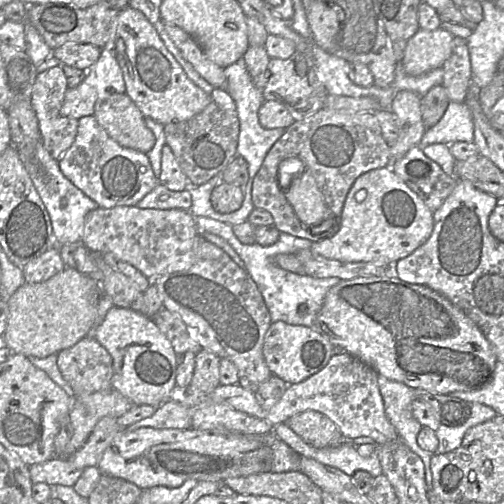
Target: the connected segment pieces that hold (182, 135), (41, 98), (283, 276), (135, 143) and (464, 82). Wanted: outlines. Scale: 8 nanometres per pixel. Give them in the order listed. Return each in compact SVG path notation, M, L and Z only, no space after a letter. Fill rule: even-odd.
M211 101L209 105L191 119L164 125L165 142L168 145L190 186L206 183L222 173L237 155L239 119L236 109L227 110Z
M59 65L37 74L30 97L31 106L38 120L41 142L51 156L57 160L71 147L78 129L78 119L60 114L67 89L67 79L62 66Z
M194 217L199 233L211 233L217 235L228 242L234 251L244 262L244 269L249 273L256 283L266 307L269 311L272 322L285 322L290 325L314 327L317 315L324 303L329 290L337 285L341 279L337 277L315 278L306 275L299 275L284 270L273 263L272 258L279 254L293 254L300 250L309 250L312 241L298 238L286 233L280 233L276 243L270 246L261 246L259 244L241 243L233 233L233 226L207 217ZM305 305L307 314L300 317L297 313L298 307Z
M126 93L100 97L96 101L93 115L121 146L143 153L154 147L156 139L146 125L146 118Z
M454 39L451 56L444 62L443 83L450 101L463 103L471 85L471 62L466 40Z

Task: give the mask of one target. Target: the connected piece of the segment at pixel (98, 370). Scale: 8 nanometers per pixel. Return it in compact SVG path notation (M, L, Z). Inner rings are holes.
M92 335L57 354L57 365L75 395L111 388L112 357Z

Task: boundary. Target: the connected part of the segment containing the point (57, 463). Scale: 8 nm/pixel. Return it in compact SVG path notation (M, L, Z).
M53 457L50 460L29 466L32 483L71 486L77 482L83 469L76 468L67 457Z

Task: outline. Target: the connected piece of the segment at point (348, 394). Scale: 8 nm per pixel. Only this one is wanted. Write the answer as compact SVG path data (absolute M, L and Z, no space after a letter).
M335 353L322 370L298 384L288 386L282 397L270 405L262 404L255 392L238 384L220 384L207 395L192 395L186 390L175 389L168 400L177 401L192 408L199 408L202 405L225 404L266 420L274 426L284 424L296 414L315 411L331 420L339 429L344 440L370 437L376 445L381 445L394 441L398 437L395 428L385 414L378 379L378 373L371 366L349 354Z

